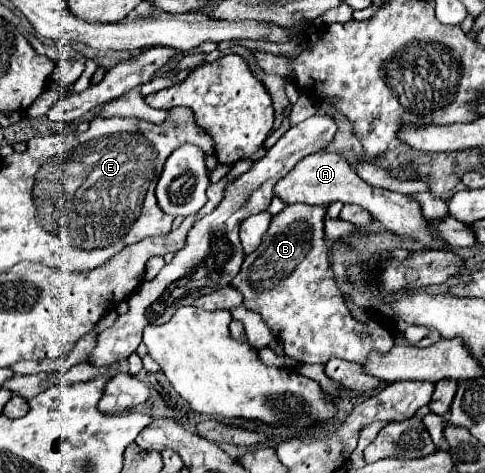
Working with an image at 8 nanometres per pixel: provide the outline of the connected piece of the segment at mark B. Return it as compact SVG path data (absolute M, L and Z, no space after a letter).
M291 204L285 206L281 214L277 214L263 238L261 246L245 256L241 272L231 280L231 286L239 290L245 298L245 308L259 312L263 322L269 326L271 334L283 342L283 350L287 356L295 358L303 364L327 364L333 356L349 362L363 364L371 350L387 352L393 346L393 336L389 328L377 320L359 322L351 316L339 288L335 284L335 274L331 272L331 264L327 260L327 244L323 232L323 216L327 206L309 206L309 204Z

